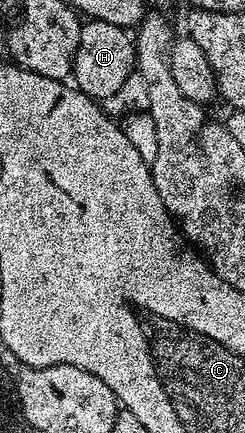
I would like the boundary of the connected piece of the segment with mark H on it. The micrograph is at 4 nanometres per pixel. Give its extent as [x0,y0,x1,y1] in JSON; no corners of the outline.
[73,19,136,101]

